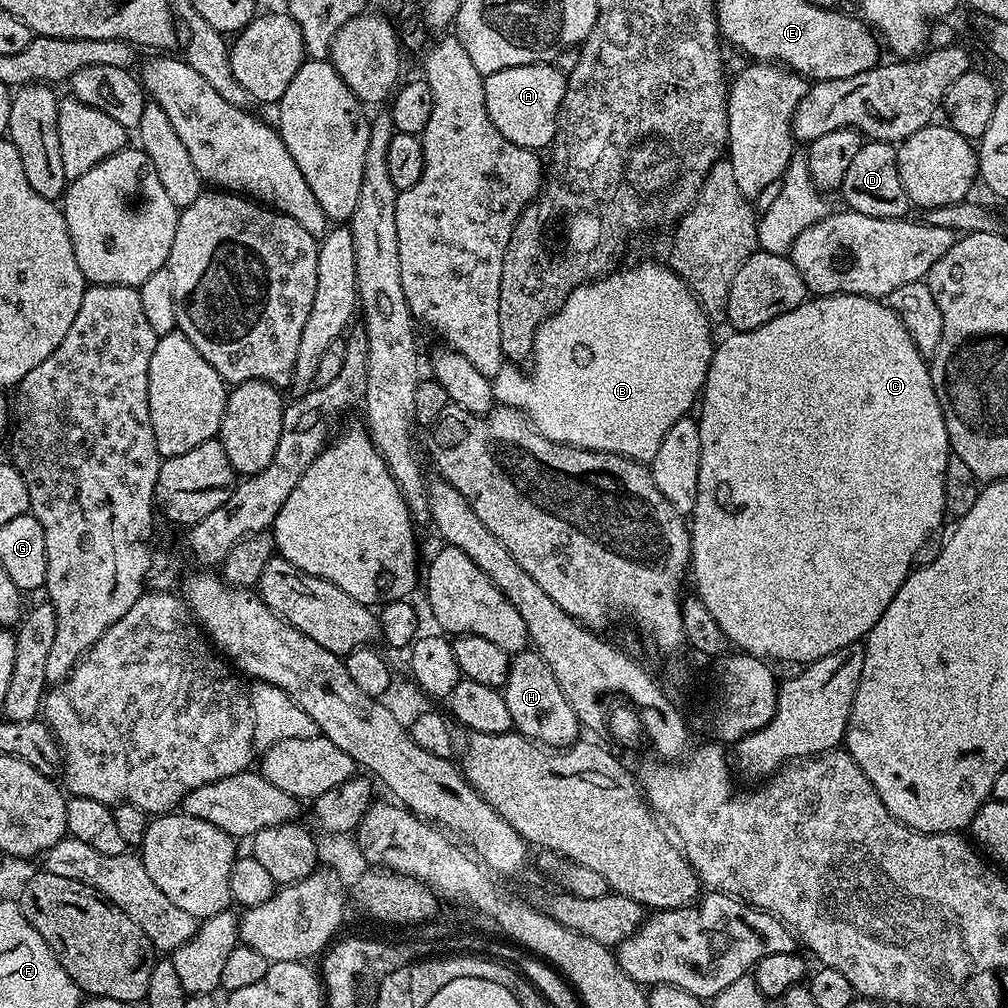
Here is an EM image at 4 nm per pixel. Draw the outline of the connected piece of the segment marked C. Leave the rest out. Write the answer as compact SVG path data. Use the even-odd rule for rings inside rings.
M816 296L809 298L794 310L786 314L778 314L770 322L758 326L754 330L745 332L733 331L732 336L728 336L724 341L715 345L712 353L712 361L708 367L708 377L704 379L704 391L702 399L698 404L700 416L700 441L702 442L702 462L698 466L698 502L694 502L694 510L690 513L690 531L692 533L692 559L690 561L691 579L696 579L695 595L700 597L700 601L710 610L714 622L722 626L722 634L726 634L729 645L733 649L739 650L747 655L756 656L759 660L773 662L772 660L793 660L796 666L813 664L818 658L826 658L826 654L836 652L842 646L859 644L867 637L871 628L886 614L886 606L898 594L902 582L908 577L917 563L916 555L920 552L920 547L928 540L928 535L946 520L944 510L944 471L946 462L950 455L948 447L948 435L946 434L946 422L942 418L942 406L938 406L938 394L934 394L934 382L932 381L932 370L929 361L914 346L906 326L898 318L898 314L887 303L871 296Z

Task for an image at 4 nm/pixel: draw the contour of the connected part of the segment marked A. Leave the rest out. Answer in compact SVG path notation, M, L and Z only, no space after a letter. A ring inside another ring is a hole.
M552 62L543 64L527 64L526 66L510 66L506 70L489 72L484 78L484 101L486 102L486 114L490 114L490 122L498 126L498 134L514 146L522 146L533 150L547 149L556 139L556 119L560 113L560 107L566 94L568 81L565 73L556 69Z

